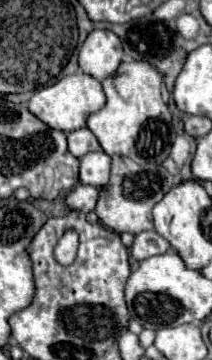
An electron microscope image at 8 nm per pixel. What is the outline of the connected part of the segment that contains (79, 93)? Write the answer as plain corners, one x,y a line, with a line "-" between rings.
76,72
72,76
58,80
52,86
44,86
44,88
36,90
28,102
28,110
36,118
40,118
44,124
48,124
50,128
62,130
62,132
72,132
72,130
84,128
88,116
98,112
104,104
106,104
106,96
104,96
102,84
84,72

